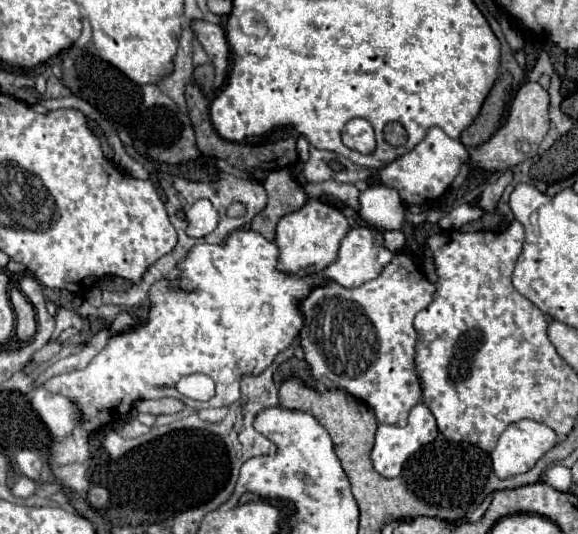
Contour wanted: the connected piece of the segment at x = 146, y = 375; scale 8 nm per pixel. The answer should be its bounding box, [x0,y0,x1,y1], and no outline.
[45,228,393,464]

